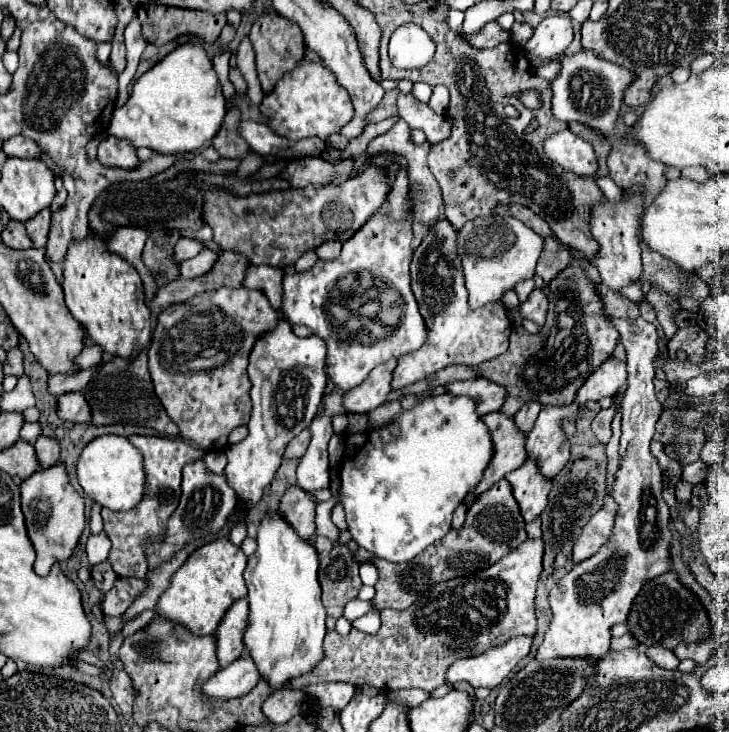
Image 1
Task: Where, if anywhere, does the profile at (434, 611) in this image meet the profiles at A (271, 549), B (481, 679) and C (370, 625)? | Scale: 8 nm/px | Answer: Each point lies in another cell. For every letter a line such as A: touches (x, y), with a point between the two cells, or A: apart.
A: touches (315, 664)
B: touches (484, 651)
C: touches (370, 632)

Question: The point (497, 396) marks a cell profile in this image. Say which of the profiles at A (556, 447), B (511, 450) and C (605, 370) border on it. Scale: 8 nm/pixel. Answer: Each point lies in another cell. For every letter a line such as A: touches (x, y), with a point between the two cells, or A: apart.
A: apart
B: touches (491, 411)
C: apart

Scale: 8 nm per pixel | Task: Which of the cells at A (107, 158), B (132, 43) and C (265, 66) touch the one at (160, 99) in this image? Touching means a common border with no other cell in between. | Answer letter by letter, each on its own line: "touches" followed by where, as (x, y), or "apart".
A: touches (123, 139)
B: touches (124, 103)
C: apart

